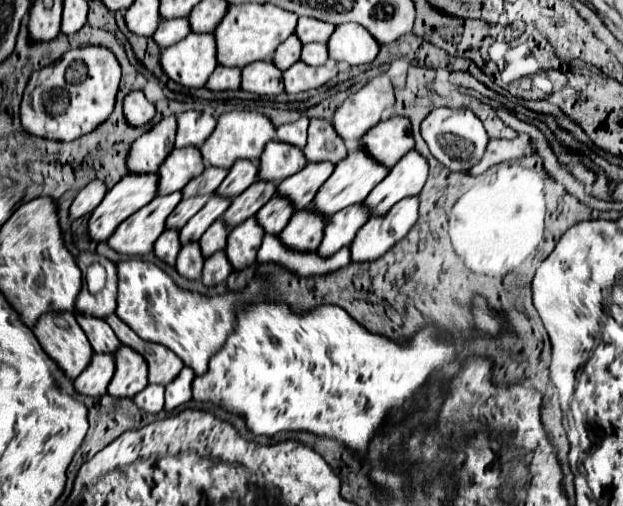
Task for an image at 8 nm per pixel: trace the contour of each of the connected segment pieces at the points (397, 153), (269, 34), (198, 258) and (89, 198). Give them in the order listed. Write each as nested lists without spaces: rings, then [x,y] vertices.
[[[395,115],[387,121],[377,123],[363,139],[363,147],[367,153],[379,163],[387,163],[387,167],[393,167],[405,153],[415,149],[415,139],[409,133],[411,121],[407,117]]]
[[[241,3],[241,5],[231,5],[219,27],[215,29],[215,39],[217,39],[217,59],[221,65],[227,67],[245,67],[253,61],[263,61],[271,59],[275,55],[275,49],[295,33],[297,27],[297,15],[281,9],[271,3]]]
[[[191,241],[181,247],[179,257],[177,257],[177,265],[175,265],[181,275],[185,275],[187,279],[199,279],[203,265],[205,265],[205,257],[199,249],[199,243]]]
[[[91,181],[75,197],[75,201],[71,205],[71,219],[79,219],[79,217],[83,217],[87,213],[93,213],[93,209],[103,201],[105,193],[107,193],[107,187],[105,187],[103,181]]]

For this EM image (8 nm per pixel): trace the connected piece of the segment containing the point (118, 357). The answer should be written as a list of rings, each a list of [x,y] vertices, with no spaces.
[[[121,345],[115,351],[115,375],[107,393],[113,397],[133,397],[147,385],[147,363],[135,349]]]

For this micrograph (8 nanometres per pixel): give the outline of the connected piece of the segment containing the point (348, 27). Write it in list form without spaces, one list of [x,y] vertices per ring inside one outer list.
[[[343,23],[335,27],[329,39],[329,57],[351,65],[369,65],[379,55],[379,41],[359,23]]]

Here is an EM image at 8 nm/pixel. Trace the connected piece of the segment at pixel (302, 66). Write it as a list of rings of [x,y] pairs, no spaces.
[[[295,63],[291,69],[287,69],[283,73],[285,79],[285,91],[287,93],[299,93],[299,91],[307,91],[307,89],[315,89],[325,85],[329,79],[333,79],[337,75],[337,65],[319,65],[319,67],[311,67],[307,63]]]

